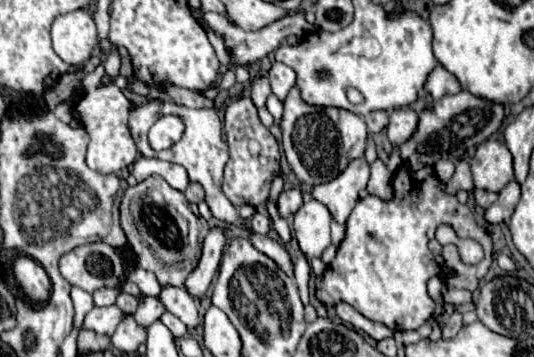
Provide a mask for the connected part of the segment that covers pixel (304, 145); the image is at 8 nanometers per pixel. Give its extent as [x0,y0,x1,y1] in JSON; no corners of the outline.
[281,88,367,186]

